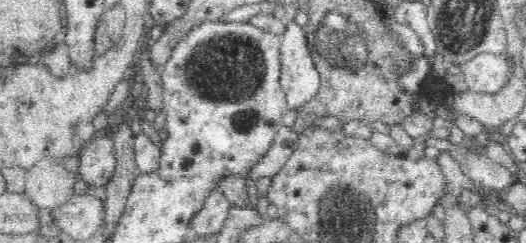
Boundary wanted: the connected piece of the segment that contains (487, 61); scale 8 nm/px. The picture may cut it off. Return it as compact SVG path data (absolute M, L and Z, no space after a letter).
M477 56L465 66L463 79L467 80L467 87L479 90L479 94L499 94L503 90L503 82L507 82L507 62L503 58L487 58Z

